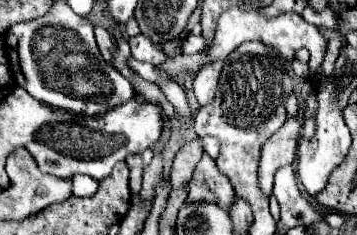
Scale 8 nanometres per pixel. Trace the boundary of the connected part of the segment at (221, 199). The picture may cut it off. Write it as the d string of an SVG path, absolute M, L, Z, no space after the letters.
M203 153L189 181L187 203L215 203L221 209L231 211L231 205L235 201L237 201L237 195L229 179L225 179L225 175L217 171L215 161L207 153Z

